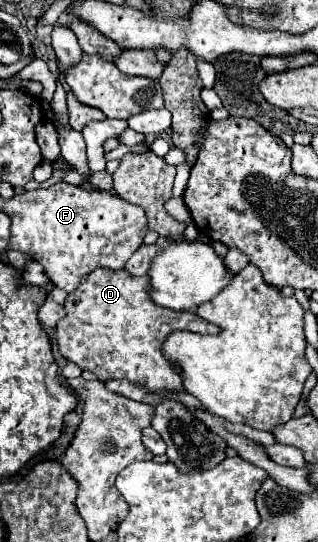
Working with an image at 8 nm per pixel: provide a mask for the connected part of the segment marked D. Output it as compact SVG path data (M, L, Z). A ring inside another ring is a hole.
M95 269L95 271L91 271L89 275L85 275L83 279L81 279L81 283L79 283L79 287L73 291L73 293L69 293L67 295L67 299L65 299L65 311L67 311L67 315L65 315L65 319L61 319L59 321L59 325L55 327L55 333L57 333L57 343L59 343L59 353L67 359L67 361L73 361L75 365L79 365L81 369L87 369L87 371L93 371L95 375L97 375L97 379L99 381L109 381L109 379L129 379L129 381L133 381L133 383L143 383L143 385L147 385L149 389L153 389L153 391L183 391L183 379L179 377L179 371L175 369L175 367L171 367L171 363L163 357L163 353L161 353L161 343L163 343L163 339L169 335L169 333L173 333L173 331L179 331L179 329L185 329L185 331L193 331L193 333L219 333L219 327L215 327L213 323L209 323L209 321L203 321L201 317L197 317L193 311L181 311L181 313L177 313L175 309L163 309L163 307L159 307L159 305L155 305L149 297L147 297L147 277L133 277L133 275L129 275L125 269L119 269L119 271L111 271L111 269Z

